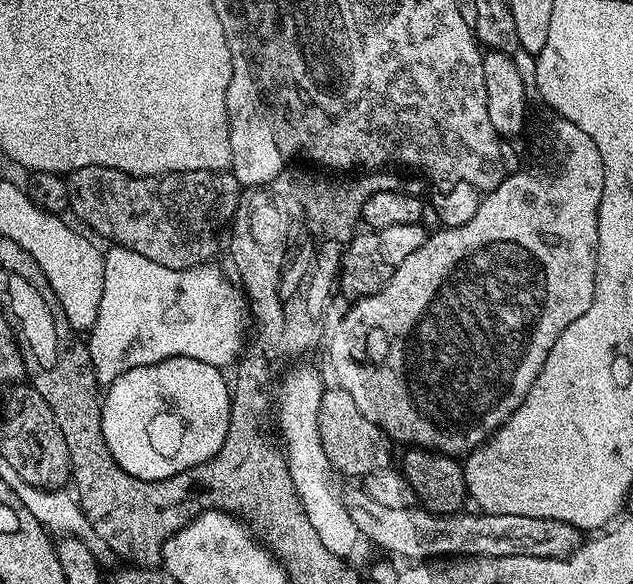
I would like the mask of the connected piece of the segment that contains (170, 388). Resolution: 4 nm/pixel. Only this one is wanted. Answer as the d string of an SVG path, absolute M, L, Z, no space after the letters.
M167 358L154 364L146 364L138 368L130 368L130 372L122 372L113 382L107 383L102 394L100 407L100 419L102 420L102 436L106 440L106 448L110 448L110 456L130 476L138 480L153 482L154 480L166 480L170 476L178 476L178 472L186 472L186 468L194 468L206 460L210 460L222 448L222 440L226 440L226 432L230 428L230 416L232 415L232 396L230 382L224 379L225 371L218 366L211 366L202 360L193 358Z

